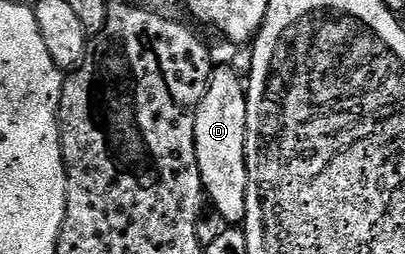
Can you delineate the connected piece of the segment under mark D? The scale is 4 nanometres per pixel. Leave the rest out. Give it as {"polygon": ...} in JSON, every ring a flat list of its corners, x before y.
{"polygon":[[215,66,210,72,210,84,196,113,196,157,200,177,209,206,215,207,228,225,238,225,246,218,248,201,248,169,246,168,246,89,244,79,230,67]]}

